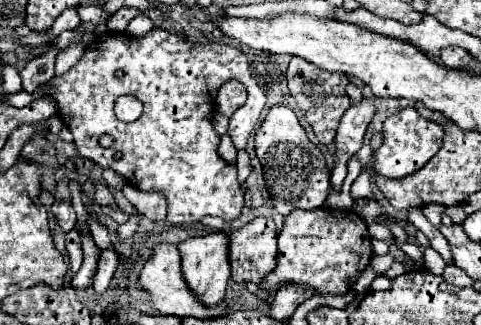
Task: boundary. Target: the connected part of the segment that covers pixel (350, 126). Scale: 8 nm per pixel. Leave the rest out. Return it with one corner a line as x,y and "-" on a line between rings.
361,100
359,104
351,104
351,108
341,118
341,124
335,136
335,144
337,144
335,168
331,170
331,184
337,190
341,188
341,182
347,176
347,160
363,144
363,136
373,118
373,112
375,112
375,104
371,104
369,100

